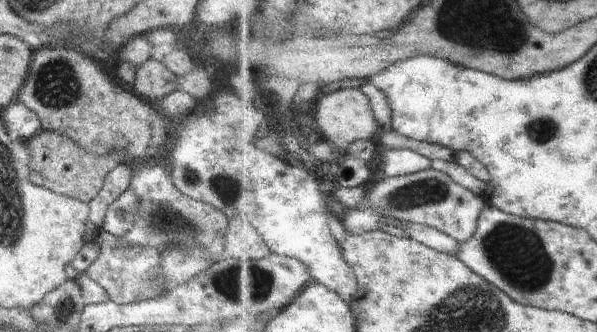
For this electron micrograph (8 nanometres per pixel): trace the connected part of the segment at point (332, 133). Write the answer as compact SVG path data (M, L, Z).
M358 88L340 89L327 95L320 95L314 116L315 121L323 131L323 135L346 152L349 151L349 147L351 148L351 144L357 140L367 140L370 144L374 143L382 130L377 118L375 118L369 96Z

